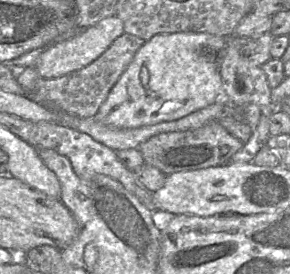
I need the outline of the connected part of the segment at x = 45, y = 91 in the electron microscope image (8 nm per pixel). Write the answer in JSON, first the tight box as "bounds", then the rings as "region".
{"bounds":[26,33,145,117],"region":[[[123,33],[89,65],[62,77],[36,81],[34,92],[26,95],[32,101],[52,109],[61,109],[66,113],[78,117],[94,117],[100,106],[107,99],[111,89],[115,86],[120,76],[126,70],[133,57],[145,41],[133,34]]]}

